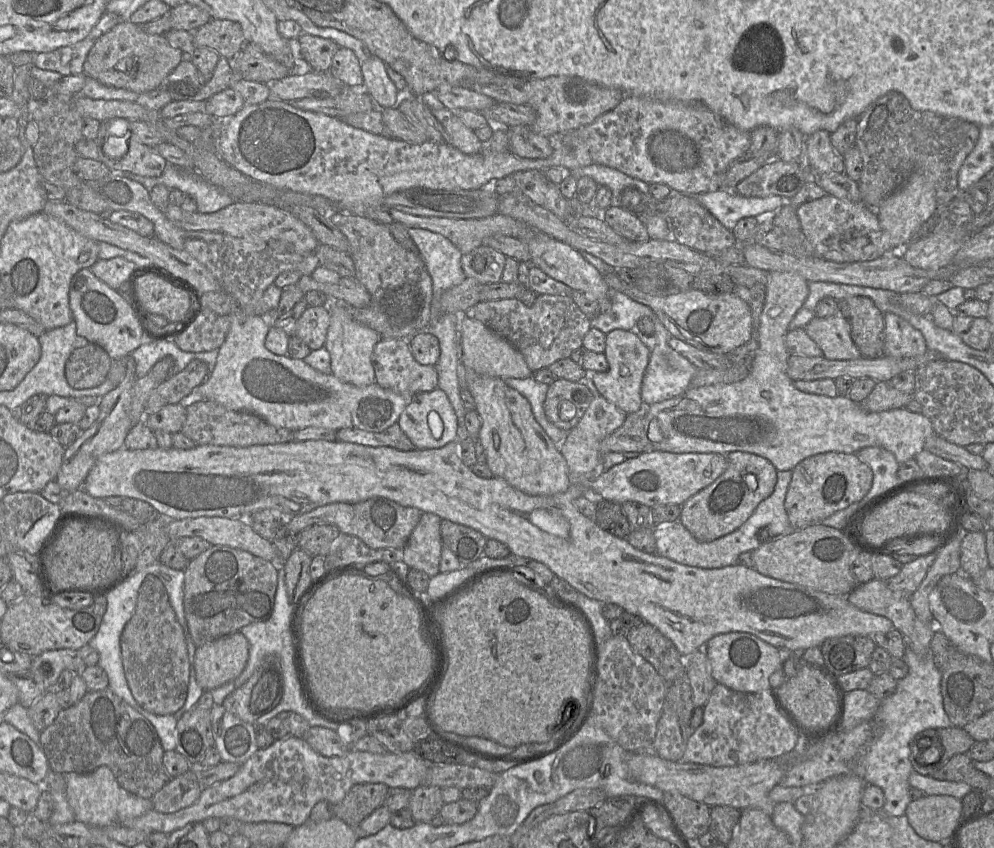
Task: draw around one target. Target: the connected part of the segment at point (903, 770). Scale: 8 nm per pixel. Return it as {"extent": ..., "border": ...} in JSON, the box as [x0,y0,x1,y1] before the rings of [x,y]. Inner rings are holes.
{"extent":[780,644,952,817],"border":[[[906,644],[904,661],[908,665],[908,674],[897,682],[895,692],[882,700],[882,703],[873,717],[868,722],[856,726],[847,733],[829,736],[820,741],[821,752],[814,758],[807,760],[789,770],[782,779],[780,785],[783,787],[805,787],[810,784],[821,784],[826,780],[847,773],[856,773],[861,776],[867,785],[874,785],[883,790],[885,803],[882,813],[887,817],[904,816],[906,808],[912,801],[909,777],[914,772],[910,761],[910,743],[919,733],[927,729],[950,728],[952,723],[947,716],[941,694],[941,672],[936,667],[931,655],[927,657],[918,656]]]}

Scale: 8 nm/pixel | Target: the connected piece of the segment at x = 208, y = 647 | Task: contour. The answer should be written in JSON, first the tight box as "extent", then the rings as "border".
{"extent":[194,632,249,691],"border":[[[240,632],[197,647],[194,667],[200,687],[211,691],[234,681],[247,665],[249,648],[247,638]]]}

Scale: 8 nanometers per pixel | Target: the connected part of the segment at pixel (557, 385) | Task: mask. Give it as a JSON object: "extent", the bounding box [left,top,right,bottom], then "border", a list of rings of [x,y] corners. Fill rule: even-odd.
{"extent":[543,378,593,431],"border":[[[557,378],[548,386],[543,407],[552,424],[569,431],[583,417],[592,400],[593,395],[585,384]]]}

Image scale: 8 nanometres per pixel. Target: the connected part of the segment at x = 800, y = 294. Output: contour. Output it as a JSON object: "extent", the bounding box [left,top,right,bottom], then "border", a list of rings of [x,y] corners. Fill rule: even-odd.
{"extent":[647,271,936,471],"border":[[[773,271],[770,272],[769,280],[766,285],[766,299],[763,307],[763,311],[760,315],[760,322],[755,331],[755,336],[758,341],[758,349],[754,358],[751,371],[749,375],[740,382],[732,384],[716,384],[703,386],[696,389],[688,389],[683,394],[673,397],[668,400],[664,400],[649,406],[647,412],[648,426],[652,420],[657,420],[660,430],[662,432],[662,440],[658,443],[653,442],[653,451],[664,451],[671,453],[719,453],[727,455],[730,452],[741,451],[747,453],[753,453],[769,460],[778,471],[792,471],[801,461],[808,457],[815,456],[821,453],[827,452],[840,452],[845,454],[856,454],[861,449],[866,447],[882,447],[892,452],[899,464],[903,464],[908,460],[914,459],[915,456],[923,450],[925,441],[936,435],[930,420],[923,414],[912,413],[903,408],[898,408],[883,412],[867,412],[860,403],[856,403],[844,396],[828,397],[823,395],[817,395],[812,393],[805,393],[798,390],[794,381],[790,379],[787,374],[787,360],[789,352],[786,347],[786,335],[790,330],[790,323],[792,322],[798,311],[804,306],[804,303],[809,294],[809,282],[802,276],[793,272]]]}

